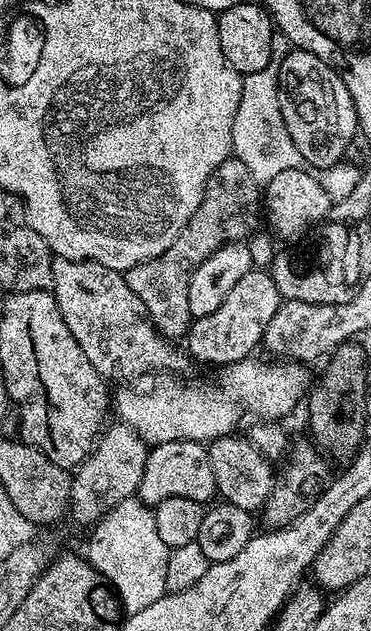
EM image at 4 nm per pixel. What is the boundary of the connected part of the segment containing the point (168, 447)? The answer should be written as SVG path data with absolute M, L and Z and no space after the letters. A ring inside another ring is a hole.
M173 440L148 449L145 472L141 476L137 491L137 497L144 505L153 508L169 496L185 496L185 500L207 504L216 494L213 464L209 460L204 443Z

